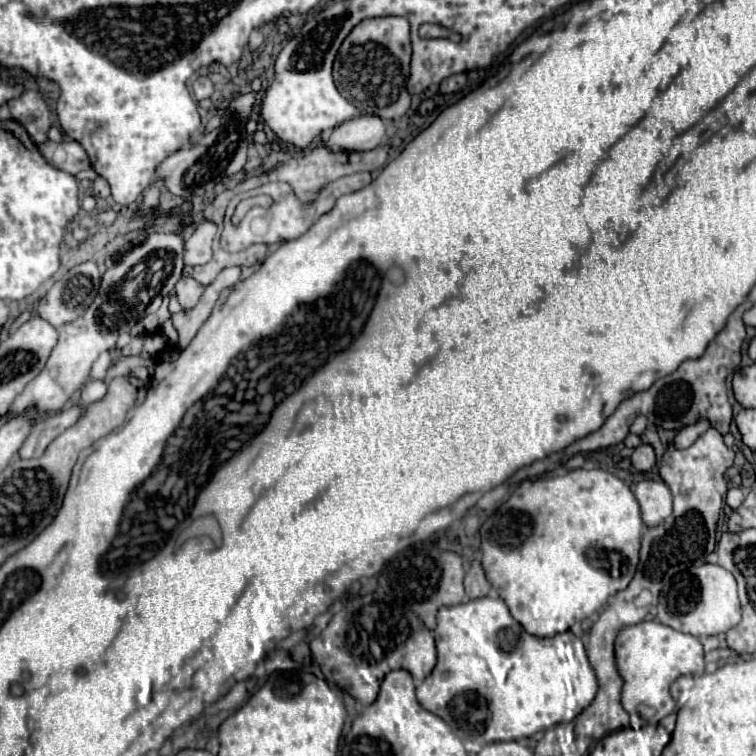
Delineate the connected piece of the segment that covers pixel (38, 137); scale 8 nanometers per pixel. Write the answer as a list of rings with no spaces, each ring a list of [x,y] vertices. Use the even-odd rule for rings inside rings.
[[[37,90],[25,92],[21,98],[9,102],[9,110],[13,120],[25,126],[25,130],[31,134],[37,146],[49,140],[47,132],[53,126],[53,122],[51,122],[51,110],[47,98],[41,92]]]

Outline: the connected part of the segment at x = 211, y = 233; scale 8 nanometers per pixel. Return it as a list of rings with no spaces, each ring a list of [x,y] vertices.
[[[201,222],[191,238],[185,242],[185,266],[199,266],[211,260],[211,244],[215,238],[217,226],[213,222]]]

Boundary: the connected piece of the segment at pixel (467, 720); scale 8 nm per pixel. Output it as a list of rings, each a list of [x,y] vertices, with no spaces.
[[[485,596],[479,600],[469,600],[465,604],[445,606],[439,610],[437,614],[439,622],[437,622],[437,628],[433,630],[435,644],[437,644],[437,666],[417,688],[417,700],[425,710],[433,712],[435,716],[441,716],[461,740],[467,740],[467,738],[475,740],[475,736],[479,736],[477,742],[481,744],[489,744],[495,740],[529,738],[535,732],[553,728],[555,724],[571,722],[581,714],[583,708],[591,704],[597,692],[597,678],[585,654],[584,643],[579,637],[589,632],[600,614],[600,610],[597,610],[589,618],[583,618],[579,622],[575,620],[569,630],[557,632],[553,638],[537,638],[527,634],[525,630],[519,632],[517,628],[511,628],[511,626],[517,626],[517,622],[509,614],[509,608],[501,598]]]

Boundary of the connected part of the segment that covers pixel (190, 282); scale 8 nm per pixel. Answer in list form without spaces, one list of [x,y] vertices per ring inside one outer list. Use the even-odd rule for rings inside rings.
[[[185,276],[177,282],[175,286],[175,292],[177,292],[177,298],[179,298],[179,304],[187,310],[187,308],[193,308],[197,304],[197,300],[201,298],[205,286],[197,280],[193,280],[191,276]]]

